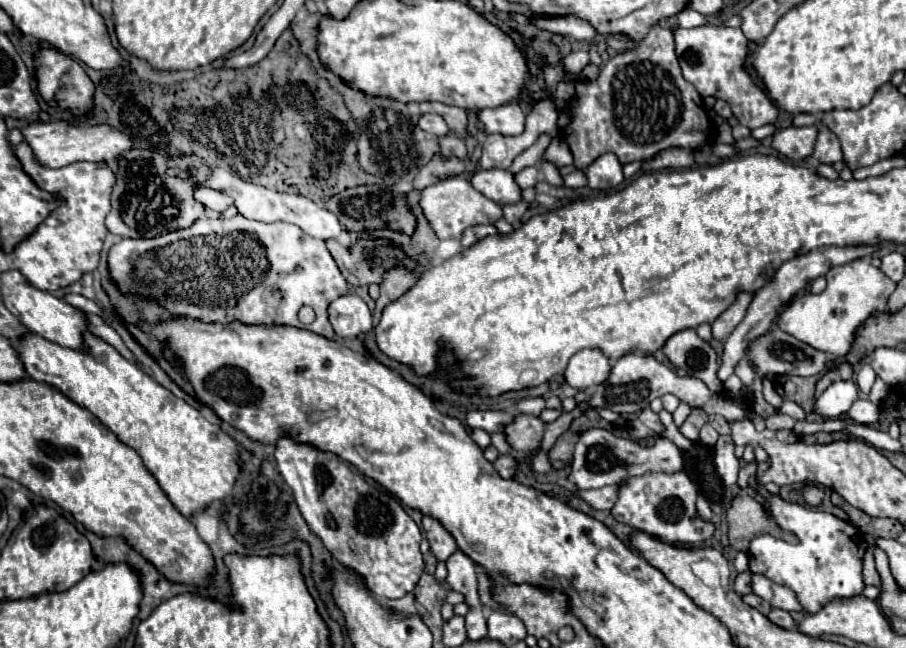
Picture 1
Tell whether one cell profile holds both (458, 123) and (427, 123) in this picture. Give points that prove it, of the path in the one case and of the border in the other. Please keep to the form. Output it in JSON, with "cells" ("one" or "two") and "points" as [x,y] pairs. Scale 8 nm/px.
{"cells":"two","points":[[420,114],[439,114],[440,116],[442,116],[442,118],[444,118],[446,124],[448,124],[451,131]]}

